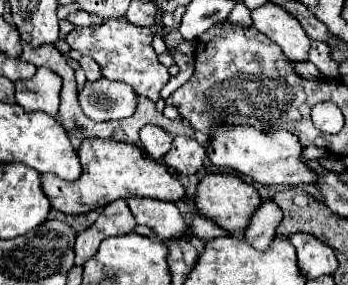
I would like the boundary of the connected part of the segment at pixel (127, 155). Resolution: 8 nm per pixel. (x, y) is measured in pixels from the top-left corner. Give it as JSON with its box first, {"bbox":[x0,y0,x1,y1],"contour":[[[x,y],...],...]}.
{"bbox":[41,139,185,213],"contour":[[[85,139],[79,147],[79,159],[83,165],[83,175],[77,181],[63,181],[55,175],[41,177],[43,191],[51,201],[51,207],[61,213],[89,213],[93,209],[105,207],[115,199],[129,197],[147,197],[173,203],[185,199],[185,187],[179,183],[179,179],[169,173],[161,161],[147,159],[137,145],[121,143],[115,139]]]}

